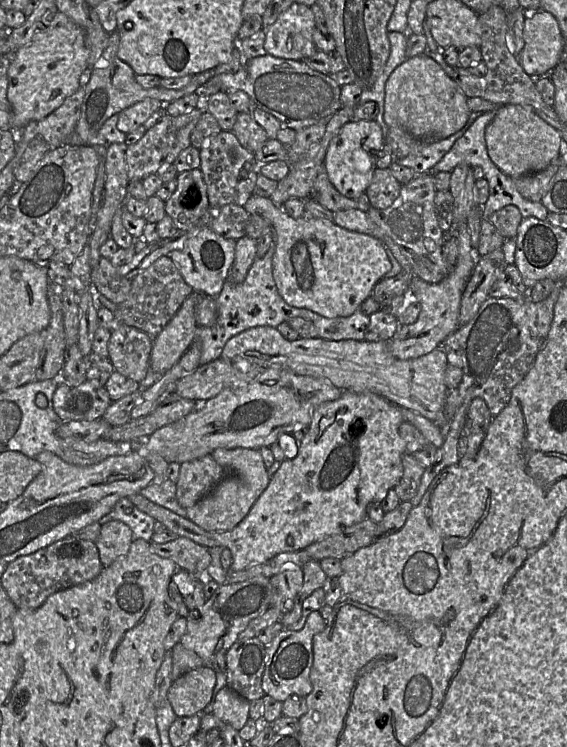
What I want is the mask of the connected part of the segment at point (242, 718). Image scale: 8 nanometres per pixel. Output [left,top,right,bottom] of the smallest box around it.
[212,686,250,731]

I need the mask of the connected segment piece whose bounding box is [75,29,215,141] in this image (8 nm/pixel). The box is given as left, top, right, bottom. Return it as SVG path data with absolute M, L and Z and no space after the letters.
M116 29L109 34L108 44L101 58L96 62L89 74L85 77L85 96L81 106L80 118L76 126L76 132L83 141L91 141L99 129L114 114L119 114L122 110L147 98L154 98L160 102L172 102L195 91L215 76L214 69L209 69L200 74L192 76L191 81L185 87L174 90L164 87L143 88L135 80L133 69L118 55L120 45L120 34Z

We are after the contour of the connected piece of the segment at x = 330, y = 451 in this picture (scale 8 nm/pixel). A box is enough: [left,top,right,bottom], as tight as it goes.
[128,391,407,571]

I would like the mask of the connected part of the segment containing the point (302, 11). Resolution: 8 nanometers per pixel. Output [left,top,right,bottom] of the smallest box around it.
[264,3,317,60]

